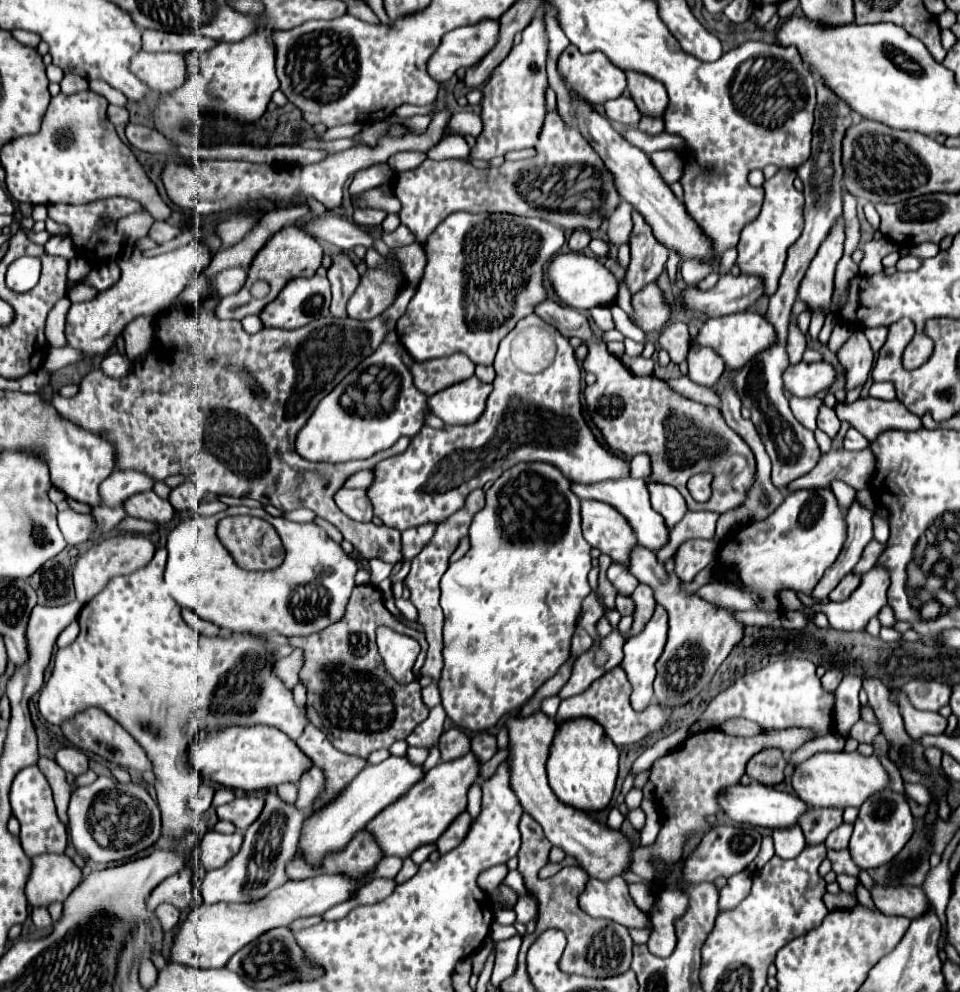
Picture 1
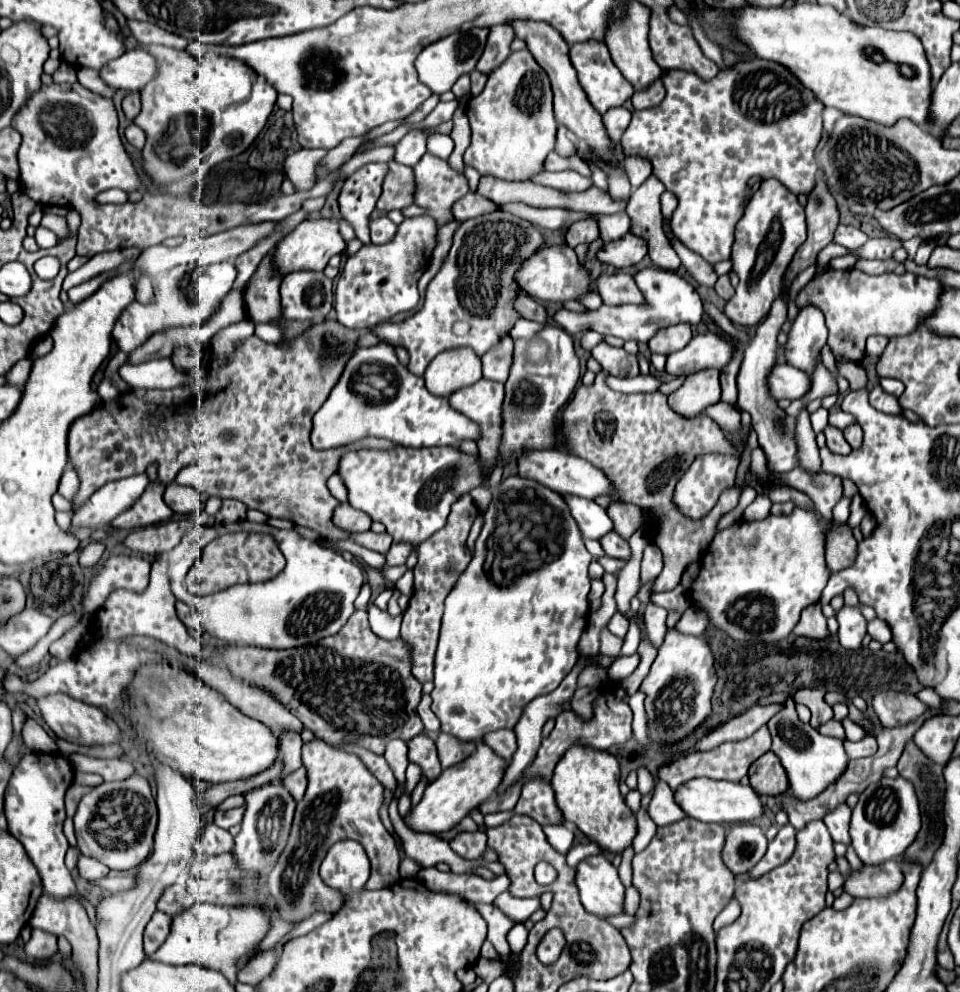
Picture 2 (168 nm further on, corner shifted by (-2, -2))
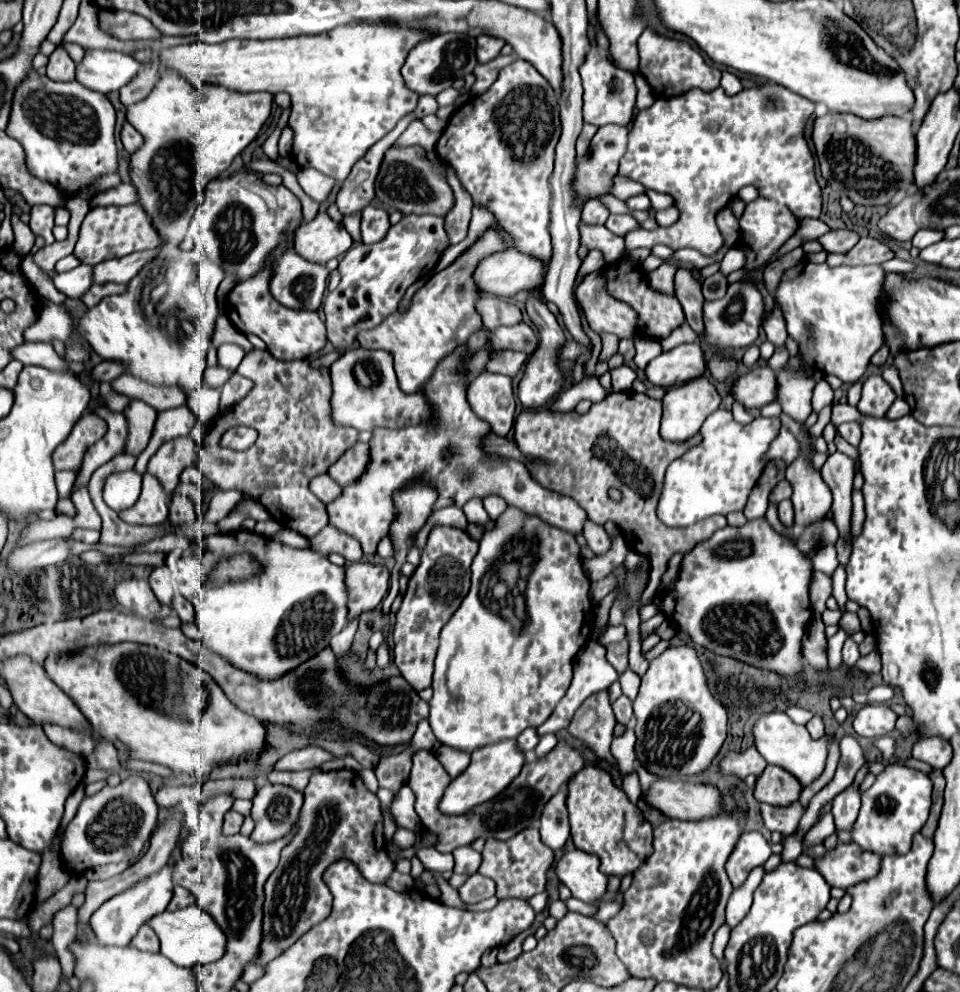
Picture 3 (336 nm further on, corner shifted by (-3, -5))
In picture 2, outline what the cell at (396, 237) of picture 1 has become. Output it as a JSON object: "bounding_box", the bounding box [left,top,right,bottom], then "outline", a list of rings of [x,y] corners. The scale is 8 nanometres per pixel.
{"bounding_box":[369,216,397,244],"outline":[[[379,216],[369,222],[369,230],[371,230],[373,244],[387,244],[395,236],[397,226],[387,216]]]}

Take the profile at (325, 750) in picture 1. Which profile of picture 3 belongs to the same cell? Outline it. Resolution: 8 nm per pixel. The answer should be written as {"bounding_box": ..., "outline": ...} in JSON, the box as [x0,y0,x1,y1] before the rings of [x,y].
{"bounding_box":[256,771,394,965],"outline":[[[314,771],[308,787],[304,789],[304,805],[296,835],[282,849],[280,863],[266,881],[264,943],[262,955],[256,959],[256,963],[266,965],[310,927],[328,917],[332,897],[324,881],[320,891],[320,879],[328,863],[340,859],[340,855],[352,859],[360,867],[360,873],[376,885],[386,885],[394,871],[394,863],[386,851],[380,799],[366,789],[356,771]]]}

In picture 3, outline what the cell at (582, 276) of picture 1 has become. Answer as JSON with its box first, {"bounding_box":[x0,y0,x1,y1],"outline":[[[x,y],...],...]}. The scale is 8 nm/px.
{"bounding_box":[476,247,546,299],"outline":[[[510,247],[508,251],[490,255],[476,267],[476,283],[484,293],[510,299],[520,291],[542,287],[546,273],[546,263]]]}

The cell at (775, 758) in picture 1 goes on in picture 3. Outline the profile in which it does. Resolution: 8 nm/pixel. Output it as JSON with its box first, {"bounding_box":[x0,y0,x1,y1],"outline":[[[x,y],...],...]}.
{"bounding_box":[754,765,802,807],"outline":[[[768,765],[764,769],[764,773],[756,779],[754,797],[760,803],[780,807],[780,805],[794,803],[798,799],[800,791],[802,791],[800,783],[796,783],[796,779],[792,779],[792,775],[788,775],[788,771],[784,771],[782,767],[776,767],[776,765]]]}

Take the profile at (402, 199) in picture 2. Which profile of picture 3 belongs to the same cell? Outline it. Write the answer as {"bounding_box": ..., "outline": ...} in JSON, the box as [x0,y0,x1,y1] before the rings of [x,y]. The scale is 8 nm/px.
{"bounding_box":[376,147,454,217],"outline":[[[390,147],[390,151],[384,155],[378,179],[376,179],[376,197],[390,209],[400,211],[402,215],[424,215],[432,213],[438,217],[444,217],[448,209],[454,205],[452,189],[448,183],[444,185],[444,169],[442,165],[430,165],[428,159],[424,159],[426,151],[422,147],[406,147],[396,149]]]}

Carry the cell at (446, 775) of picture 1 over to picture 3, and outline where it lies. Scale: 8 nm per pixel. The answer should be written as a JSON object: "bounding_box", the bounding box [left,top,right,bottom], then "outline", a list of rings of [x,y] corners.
{"bounding_box":[438,741,524,815],"outline":[[[508,741],[508,743],[496,743],[492,747],[480,747],[476,751],[472,751],[472,761],[468,765],[466,771],[462,771],[458,777],[454,777],[450,781],[450,785],[446,787],[438,809],[444,815],[464,815],[468,811],[472,811],[476,805],[482,805],[484,801],[494,799],[500,791],[506,789],[506,785],[510,785],[520,769],[524,765],[524,755],[516,749],[516,741]]]}

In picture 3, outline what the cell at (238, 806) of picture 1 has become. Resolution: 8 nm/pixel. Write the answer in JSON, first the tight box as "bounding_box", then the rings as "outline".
{"bounding_box":[224,809,244,835],"outline":[[[230,809],[228,815],[224,817],[224,835],[236,835],[240,831],[242,821],[244,821],[244,817],[238,811]]]}

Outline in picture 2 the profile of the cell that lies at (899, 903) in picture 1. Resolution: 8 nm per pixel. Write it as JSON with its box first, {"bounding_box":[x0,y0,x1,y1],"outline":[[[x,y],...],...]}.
{"bounding_box":[843,860,903,898],"outline":[[[887,860],[887,864],[863,866],[861,870],[851,870],[851,874],[843,882],[843,890],[855,898],[867,896],[887,896],[899,890],[903,882],[901,868],[895,860]]]}

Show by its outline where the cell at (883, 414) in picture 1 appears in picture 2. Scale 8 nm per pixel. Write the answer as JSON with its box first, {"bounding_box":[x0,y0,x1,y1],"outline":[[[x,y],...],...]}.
{"bounding_box":[869,386,901,414],"outline":[[[875,386],[873,390],[869,390],[869,402],[879,412],[885,412],[885,414],[901,414],[901,406],[899,406],[897,398],[891,396],[891,394],[887,394],[887,392],[883,392],[881,386]]]}

